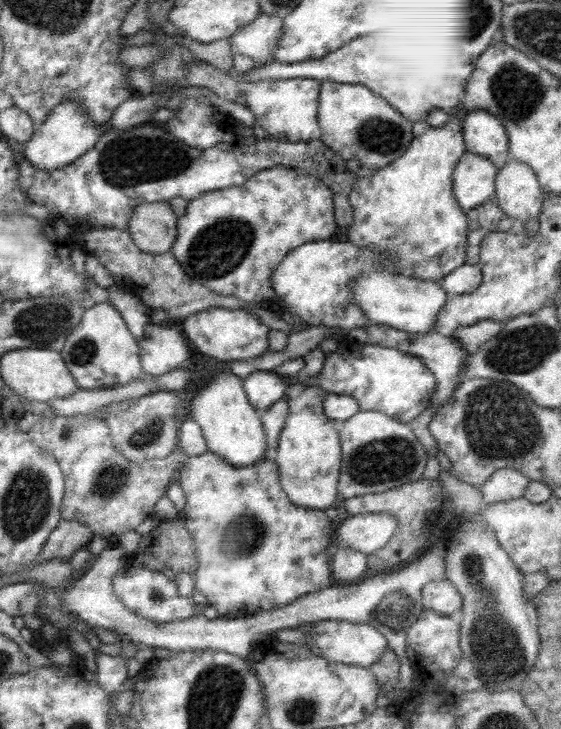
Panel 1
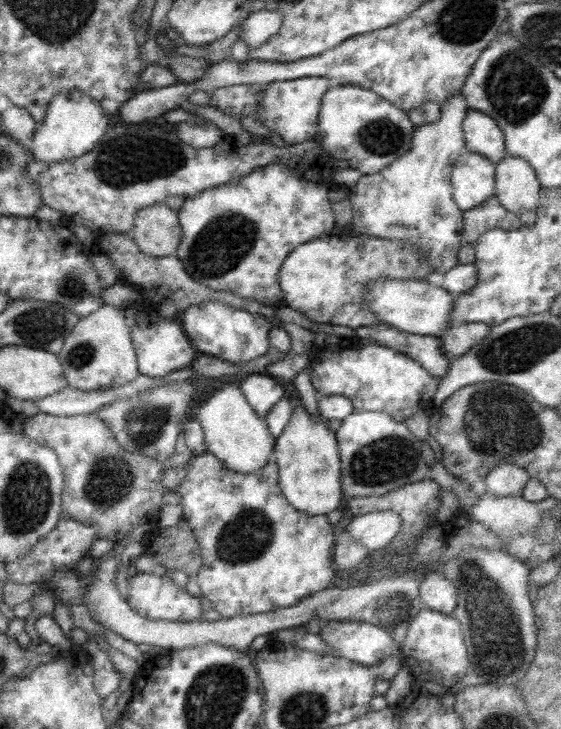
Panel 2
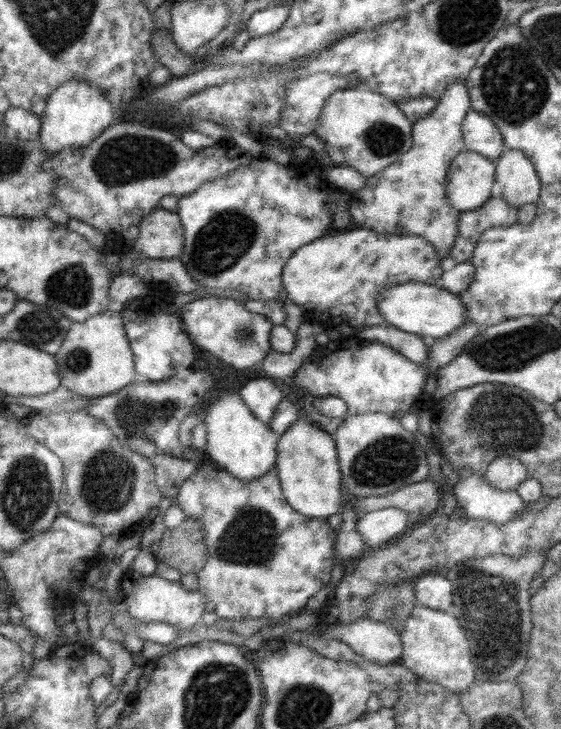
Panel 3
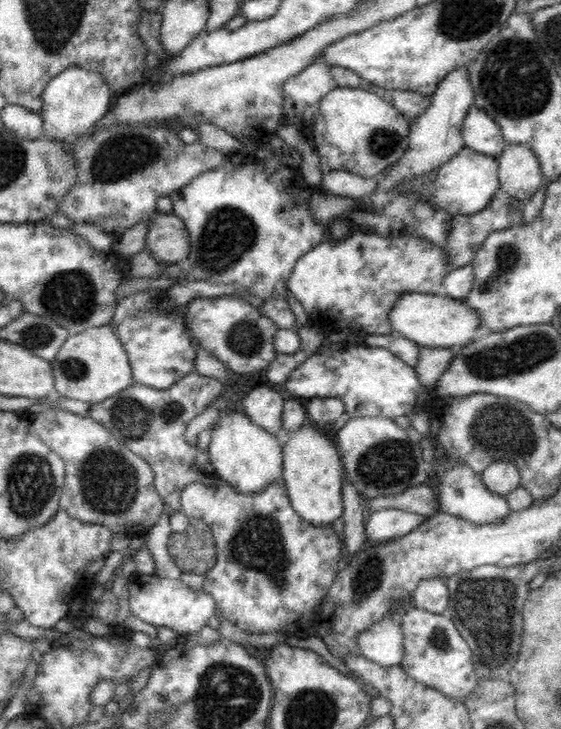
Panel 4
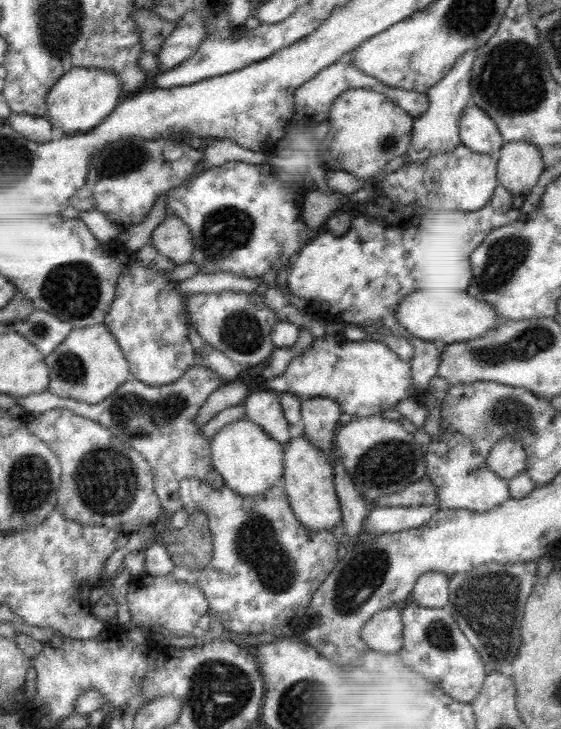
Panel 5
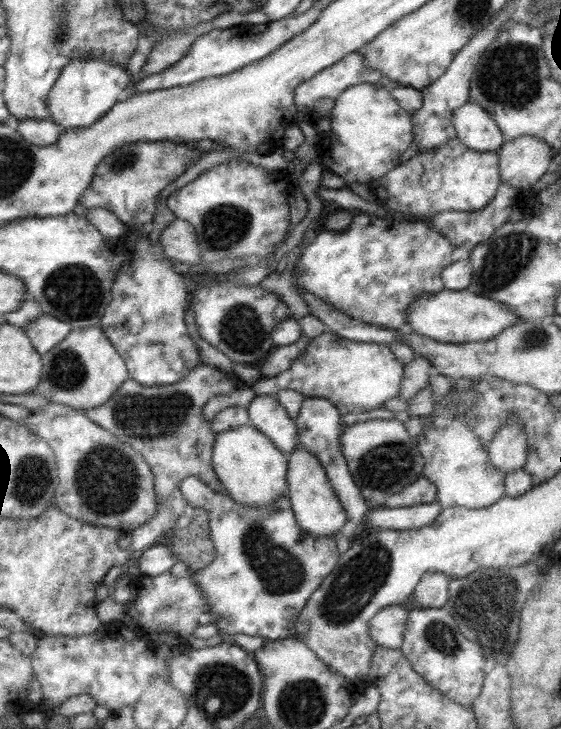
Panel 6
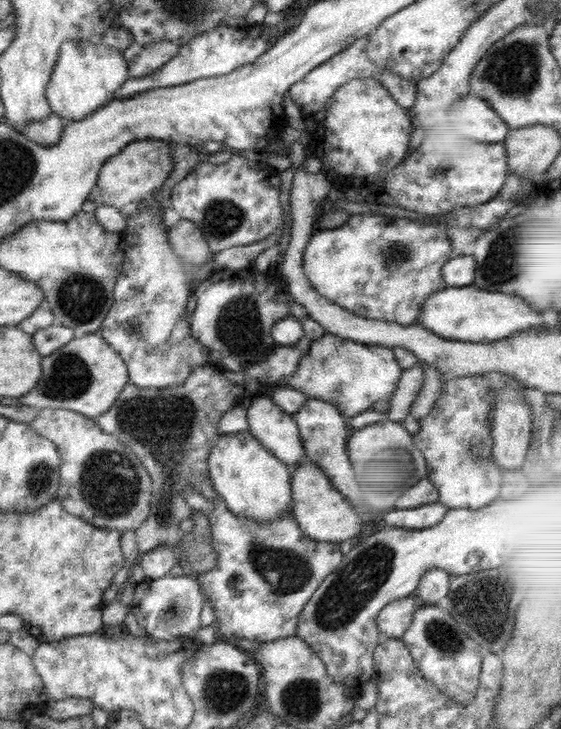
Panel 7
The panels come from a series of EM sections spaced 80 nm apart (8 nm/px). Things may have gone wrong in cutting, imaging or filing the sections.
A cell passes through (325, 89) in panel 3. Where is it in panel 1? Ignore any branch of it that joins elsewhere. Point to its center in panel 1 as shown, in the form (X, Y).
(286, 109)

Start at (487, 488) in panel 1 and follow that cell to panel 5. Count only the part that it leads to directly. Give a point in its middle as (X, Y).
(506, 459)

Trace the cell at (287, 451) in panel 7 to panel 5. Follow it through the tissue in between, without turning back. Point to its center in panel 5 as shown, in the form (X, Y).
(262, 407)

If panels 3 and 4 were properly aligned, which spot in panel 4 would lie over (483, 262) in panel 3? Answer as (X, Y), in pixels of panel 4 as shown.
(484, 267)

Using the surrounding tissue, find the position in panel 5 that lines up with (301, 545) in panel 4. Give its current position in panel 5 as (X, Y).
(296, 542)

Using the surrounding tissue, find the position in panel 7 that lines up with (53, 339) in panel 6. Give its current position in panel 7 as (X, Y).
(58, 344)

